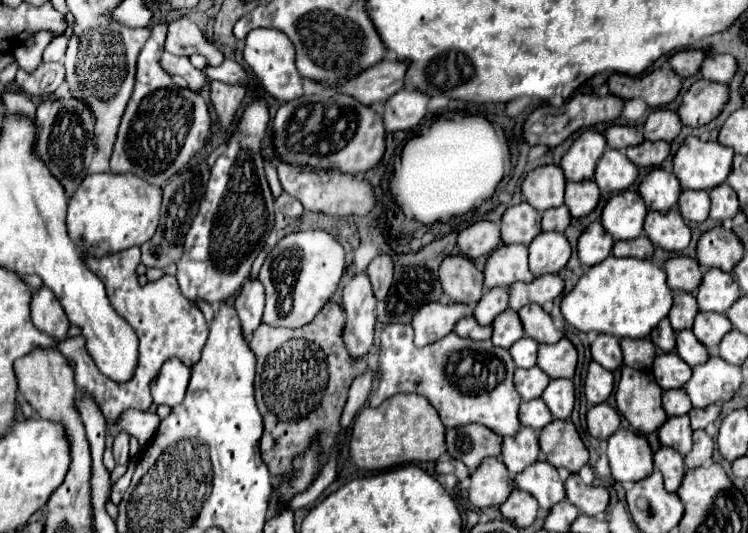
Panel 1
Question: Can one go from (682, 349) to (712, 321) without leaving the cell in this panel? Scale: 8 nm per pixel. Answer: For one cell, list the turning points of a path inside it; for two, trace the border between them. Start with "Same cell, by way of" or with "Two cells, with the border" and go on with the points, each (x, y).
Two cells, with the border (691, 329), (697, 340), (705, 346), (710, 354)

